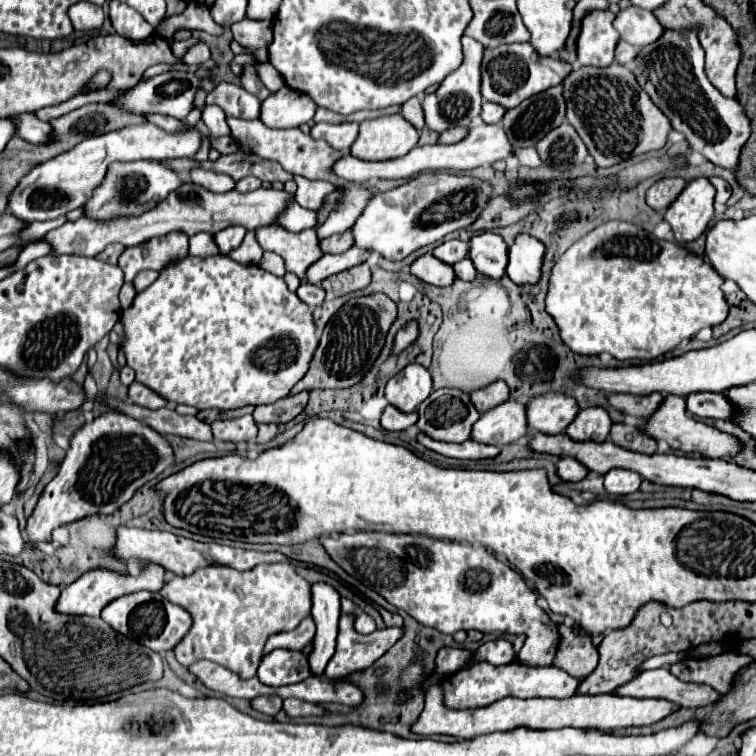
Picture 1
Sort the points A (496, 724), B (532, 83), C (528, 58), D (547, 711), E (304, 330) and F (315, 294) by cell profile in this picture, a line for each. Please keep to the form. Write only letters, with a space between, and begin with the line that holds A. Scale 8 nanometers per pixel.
A D
B C
E
F

